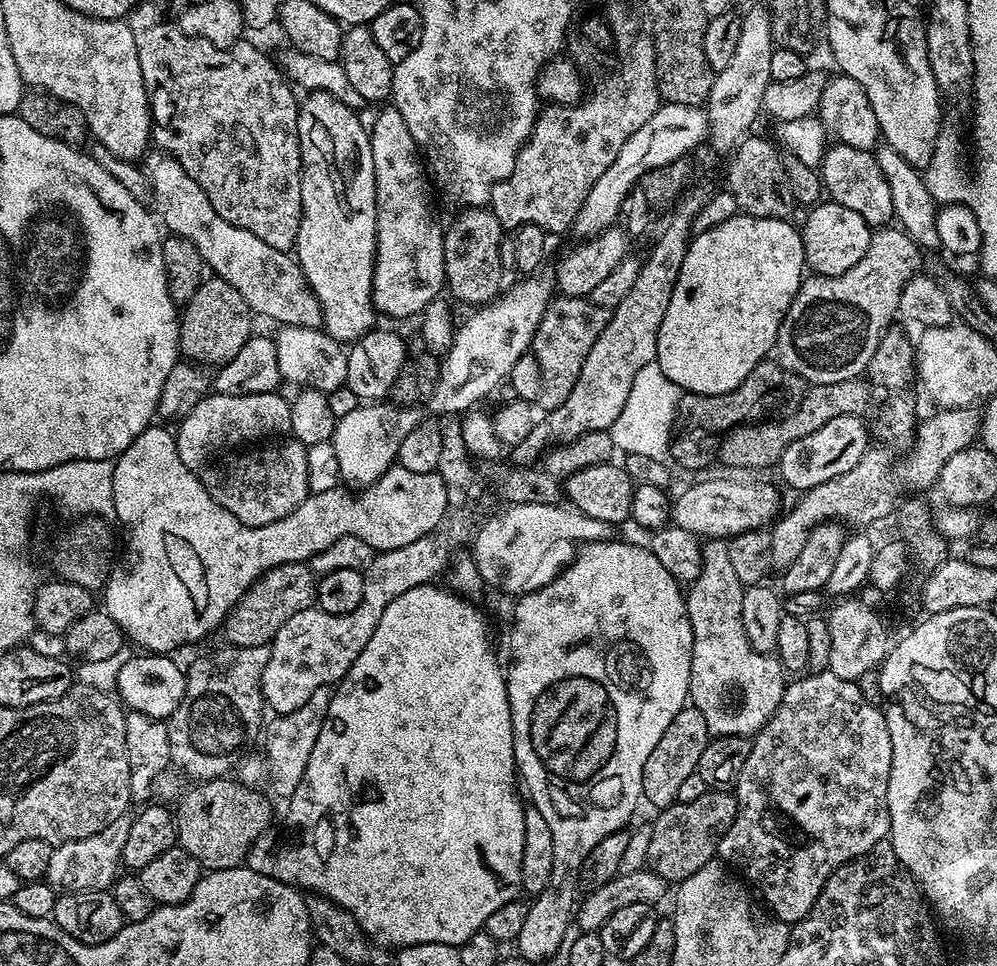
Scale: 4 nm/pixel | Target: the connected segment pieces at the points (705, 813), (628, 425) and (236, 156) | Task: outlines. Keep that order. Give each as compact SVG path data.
M707 790L700 798L692 802L677 802L668 808L655 813L656 820L651 821L652 837L650 838L647 867L657 872L666 882L679 882L706 866L717 855L722 834L734 822L736 817L736 798L731 791L714 792Z
M656 362L642 366L638 370L638 378L634 378L634 386L630 386L630 396L626 398L626 404L622 406L622 414L611 426L610 437L616 448L621 448L621 453L630 455L645 455L646 458L663 461L670 452L670 441L674 435L673 420L676 407L682 390L662 372Z
M140 2L137 3L136 7L132 9L131 12L128 13L126 17L126 23L128 25L128 29L130 30L130 34L134 34L134 46L138 50L138 58L140 59L140 65L142 66L142 78L144 79L144 85L149 90L150 93L150 107L152 109L152 114L154 117L154 123L152 126L152 140L155 141L164 152L168 153L168 155L172 156L176 159L182 166L183 170L186 170L188 174L192 178L194 178L195 182L201 186L202 190L206 192L206 197L209 198L209 204L217 211L217 214L226 220L226 222L232 223L234 226L241 227L242 230L248 230L251 234L254 234L256 238L260 238L263 242L266 242L269 246L274 246L277 250L282 250L286 253L291 253L293 249L296 247L296 239L298 238L298 228L300 223L302 222L302 182L300 181L300 135L298 134L298 118L300 117L300 110L298 107L298 96L296 100L296 96L292 91L294 91L293 85L289 83L286 79L284 72L281 71L279 67L275 63L273 65L270 61L267 60L266 57L263 56L262 53L259 52L258 49L255 48L252 44L247 44L247 42L241 42L236 44L232 48L216 48L210 42L206 42L205 40L192 40L185 32L181 32L179 27L175 23L172 24L171 19L165 18L160 9L156 8L150 2Z

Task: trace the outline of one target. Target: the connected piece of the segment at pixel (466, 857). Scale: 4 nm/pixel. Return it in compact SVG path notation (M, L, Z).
M435 583L419 584L414 590L406 590L406 594L394 598L394 602L382 610L382 618L378 618L378 626L374 634L370 634L370 642L366 642L362 654L358 654L348 673L335 685L333 692L336 693L328 700L324 721L319 721L310 762L290 792L292 801L288 804L288 817L284 820L288 833L284 832L280 843L269 851L272 853L262 859L265 876L272 876L300 890L309 888L309 893L332 900L354 914L358 926L373 945L385 944L393 950L430 942L459 946L487 925L488 916L494 914L494 910L517 899L522 892L525 805L520 804L520 796L516 793L518 769L506 672L496 661L496 652L488 641L488 624L475 608L476 604L447 587L436 587Z

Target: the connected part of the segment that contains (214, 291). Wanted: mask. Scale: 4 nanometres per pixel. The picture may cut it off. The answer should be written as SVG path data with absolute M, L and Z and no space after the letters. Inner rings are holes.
M209 275L201 279L194 298L183 305L180 322L180 350L193 364L219 366L230 362L254 334L254 315L246 299L222 278Z

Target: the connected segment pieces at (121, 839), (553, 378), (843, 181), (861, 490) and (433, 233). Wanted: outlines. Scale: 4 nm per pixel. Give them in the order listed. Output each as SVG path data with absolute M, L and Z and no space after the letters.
M127 811L114 818L110 825L89 838L68 840L53 849L50 858L50 883L57 891L85 892L105 891L117 879L126 846L127 835L133 825L134 814Z
M560 294L548 305L538 322L530 349L530 355L538 362L538 370L541 371L541 385L535 401L541 413L566 402L570 390L574 390L574 382L578 382L578 374L582 370L582 362L586 362L586 354L590 354L590 346L594 346L594 342L598 342L598 334L606 330L609 315L609 309L582 296Z
M833 143L825 151L818 171L823 191L831 203L841 204L862 214L862 218L873 229L880 229L893 223L895 212L890 186L877 157L869 149Z
M975 407L941 408L933 411L933 416L928 416L925 420L923 417L917 423L914 446L901 455L904 456L901 460L895 460L887 447L869 447L858 466L803 493L799 497L800 501L789 510L783 520L777 519L771 525L768 532L771 567L777 570L788 568L790 562L798 558L802 546L806 546L806 538L810 538L812 532L829 522L843 522L845 525L876 524L887 516L889 519L895 513L906 493L924 490L920 488L931 489L947 459L954 458L958 450L973 447L981 425L981 413L976 411Z
M394 106L381 107L379 112L380 117L370 124L376 183L376 265L372 275L372 307L383 315L385 312L388 316L412 316L415 312L416 315L423 313L426 305L437 299L440 291L445 291L444 228L432 213L428 188L424 185L422 156L406 122L402 122L402 114Z

